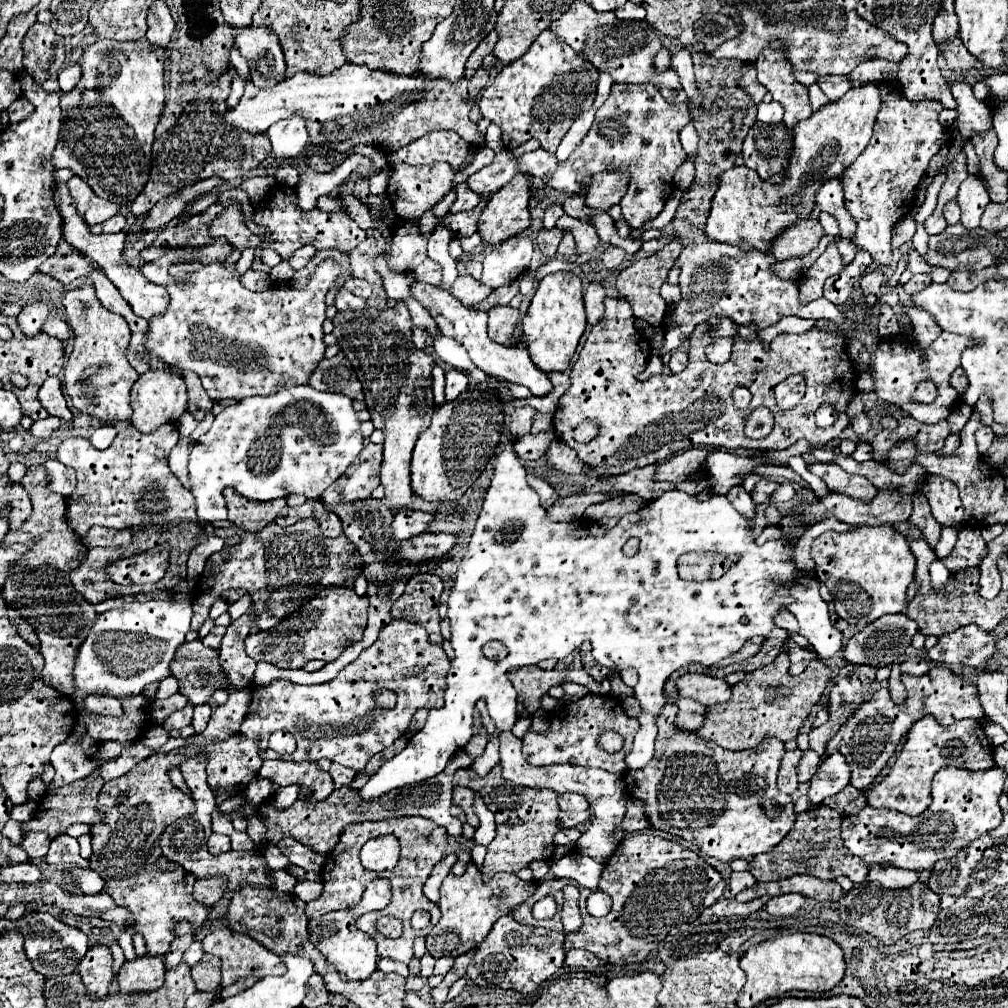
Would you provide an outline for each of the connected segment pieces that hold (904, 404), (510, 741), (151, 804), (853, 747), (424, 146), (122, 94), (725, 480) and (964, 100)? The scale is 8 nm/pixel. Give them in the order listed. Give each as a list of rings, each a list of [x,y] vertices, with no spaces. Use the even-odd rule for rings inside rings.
[[[942,332],[924,352],[918,348],[918,344],[914,340],[906,340],[902,336],[880,338],[874,344],[872,364],[870,364],[870,372],[874,374],[874,384],[876,384],[876,396],[888,404],[898,406],[908,416],[912,416],[914,420],[924,422],[924,424],[936,424],[936,422],[948,418],[948,414],[960,402],[960,394],[950,386],[950,376],[952,376],[952,370],[956,370],[960,366],[960,354],[968,346],[972,346],[970,336],[960,336],[960,334],[952,334],[952,332]],[[924,380],[930,380],[936,384],[938,398],[932,404],[912,404],[910,396],[914,392],[914,386]]]
[[[502,732],[500,734],[500,766],[502,766],[502,778],[518,786],[530,786],[530,788],[550,788],[558,794],[574,792],[584,794],[590,802],[590,808],[594,813],[594,821],[580,838],[578,838],[578,852],[588,854],[596,862],[604,864],[612,852],[616,850],[618,842],[614,840],[614,828],[620,826],[624,818],[624,778],[610,774],[606,770],[594,770],[594,768],[584,768],[576,764],[550,764],[548,766],[530,766],[526,758],[522,756],[520,750],[520,738],[516,738],[512,732]]]
[[[194,748],[160,752],[138,762],[124,776],[106,782],[96,804],[96,810],[102,814],[102,822],[90,826],[90,868],[100,878],[104,878],[104,892],[108,892],[118,906],[124,906],[134,914],[134,924],[128,930],[140,932],[144,936],[148,954],[152,956],[166,954],[170,948],[170,942],[174,940],[172,922],[188,918],[190,922],[202,924],[210,914],[210,908],[198,904],[192,898],[192,884],[196,882],[196,876],[178,864],[166,872],[156,868],[156,862],[162,856],[158,846],[160,834],[174,820],[194,812],[194,800],[172,786],[166,770],[170,766],[180,766],[180,762],[192,754],[196,754]],[[122,796],[126,796],[126,800],[118,800]]]
[[[932,666],[924,676],[902,674],[902,684],[908,690],[908,698],[904,704],[894,704],[890,700],[888,688],[878,690],[872,696],[872,700],[864,702],[856,710],[856,714],[846,722],[846,726],[842,726],[842,730],[826,744],[824,756],[840,752],[852,770],[850,784],[860,792],[868,790],[874,784],[874,780],[880,776],[880,772],[886,768],[888,760],[896,752],[902,736],[912,728],[914,722],[918,722],[926,714],[932,714],[942,726],[950,726],[952,722],[962,718],[972,718],[972,720],[984,718],[984,710],[978,702],[976,686],[952,674],[946,666]]]
[[[432,132],[396,152],[390,152],[386,160],[388,164],[406,162],[412,166],[446,162],[452,166],[452,170],[458,170],[470,152],[472,146],[466,144],[456,132]]]
[[[146,38],[138,40],[138,42],[110,42],[110,40],[100,40],[100,42],[94,42],[86,52],[84,56],[80,58],[80,64],[84,68],[84,74],[80,78],[80,82],[66,94],[62,94],[62,132],[60,132],[60,142],[54,150],[54,156],[52,156],[52,164],[54,168],[68,168],[72,170],[78,178],[82,178],[94,192],[96,196],[100,198],[106,198],[106,200],[112,200],[114,204],[120,204],[120,208],[126,208],[122,204],[128,204],[132,202],[140,190],[144,190],[146,182],[148,182],[148,176],[150,176],[150,166],[152,166],[152,144],[154,144],[154,130],[160,122],[160,116],[164,112],[164,48],[148,42]]]
[[[712,450],[712,454],[708,456],[708,464],[706,464],[708,474],[714,478],[712,490],[716,494],[726,494],[732,486],[742,484],[744,476],[750,474],[760,464],[780,464],[780,462],[766,460],[766,458],[750,460],[746,456],[734,456],[730,452]]]
[[[966,82],[950,84],[950,90],[958,102],[958,118],[954,124],[964,139],[970,141],[972,136],[992,128],[992,110],[986,106],[986,102],[974,98],[972,88]]]

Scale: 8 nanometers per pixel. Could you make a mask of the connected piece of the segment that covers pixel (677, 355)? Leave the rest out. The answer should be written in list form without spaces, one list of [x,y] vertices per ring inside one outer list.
[[[676,350],[676,352],[672,352],[672,358],[668,362],[668,368],[670,368],[672,374],[678,374],[678,372],[682,372],[686,368],[686,362],[688,362],[688,354]]]

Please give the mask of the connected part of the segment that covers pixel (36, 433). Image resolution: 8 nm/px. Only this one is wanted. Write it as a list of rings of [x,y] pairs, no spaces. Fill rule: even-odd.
[[[48,416],[48,418],[44,418],[44,420],[48,420],[48,422],[44,422],[44,424],[38,424],[36,426],[36,422],[32,424],[32,428],[30,428],[30,434],[32,434],[32,438],[36,438],[36,440],[46,440],[46,438],[50,438],[50,436],[54,436],[54,432],[62,426],[62,422],[58,420],[58,418],[52,418],[52,416]]]

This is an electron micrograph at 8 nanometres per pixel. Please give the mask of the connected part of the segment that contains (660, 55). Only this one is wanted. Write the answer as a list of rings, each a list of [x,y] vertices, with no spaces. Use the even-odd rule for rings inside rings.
[[[662,46],[660,52],[656,52],[656,56],[654,56],[654,68],[658,72],[666,72],[670,68],[670,50],[666,46]]]

